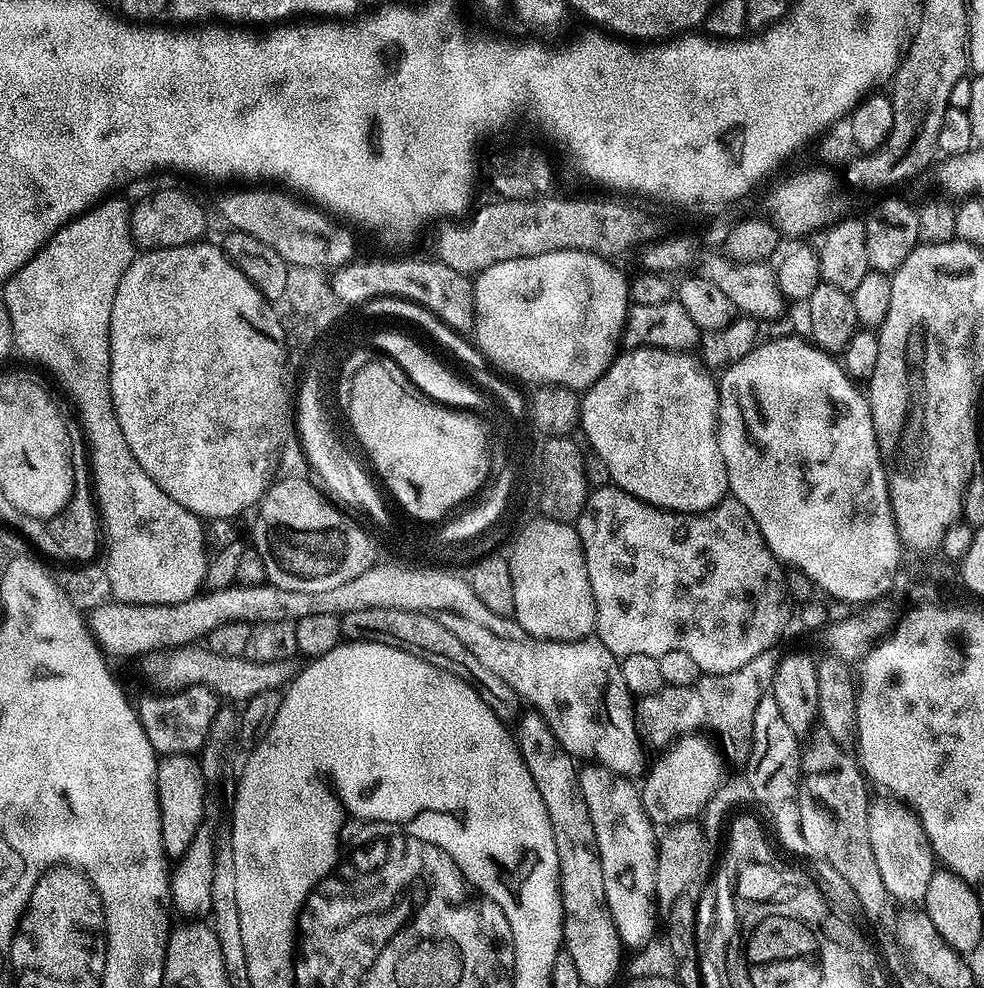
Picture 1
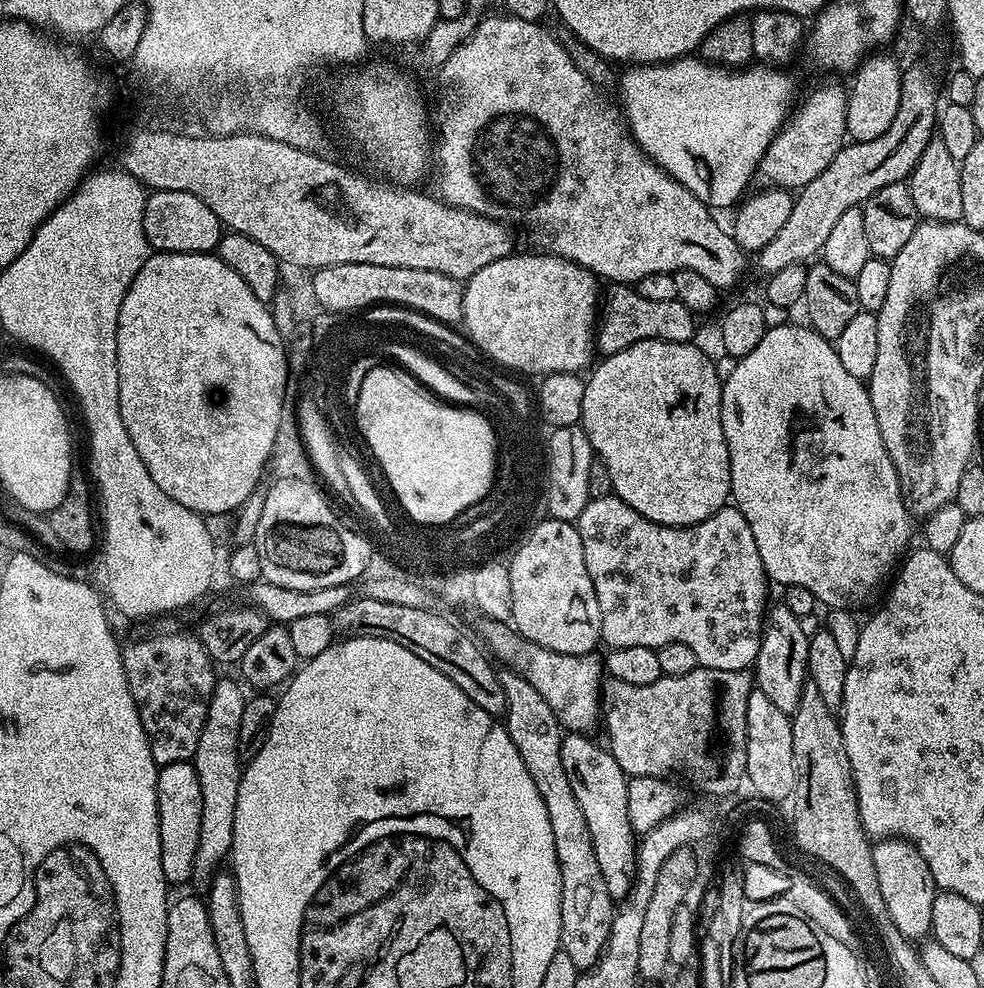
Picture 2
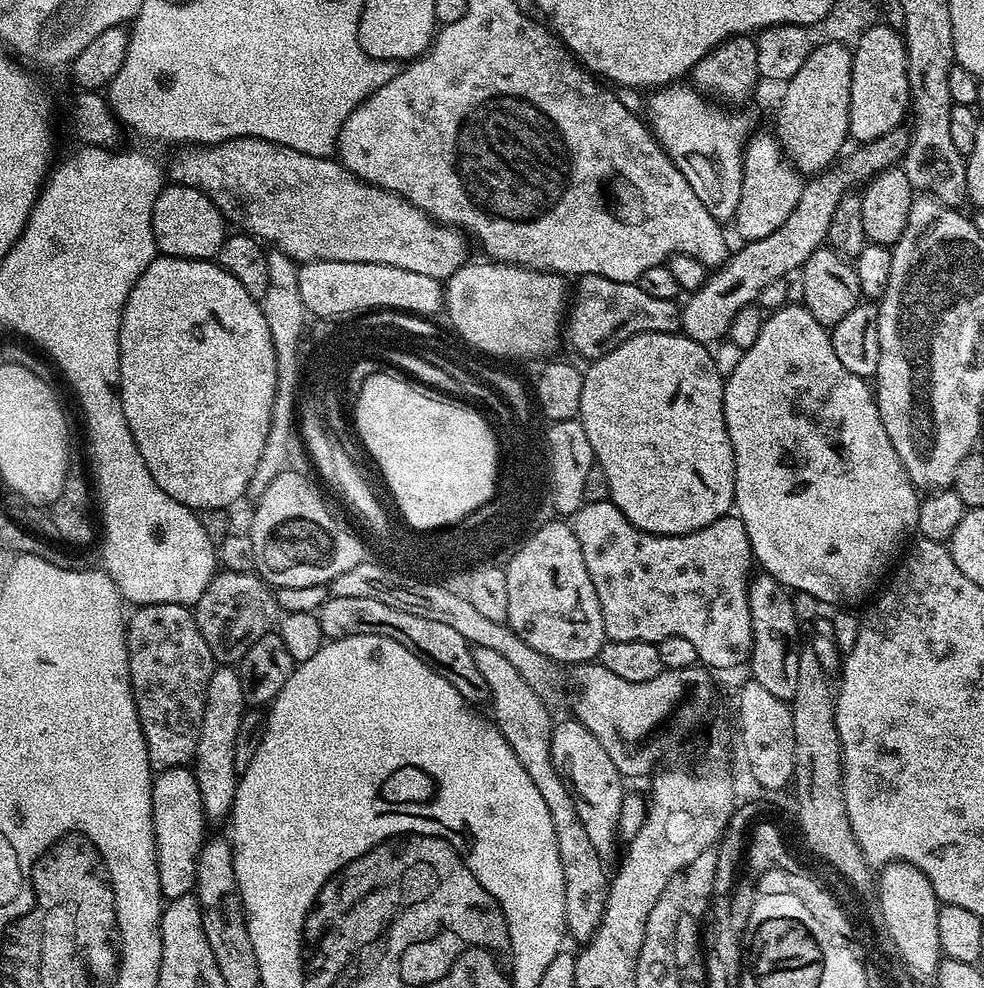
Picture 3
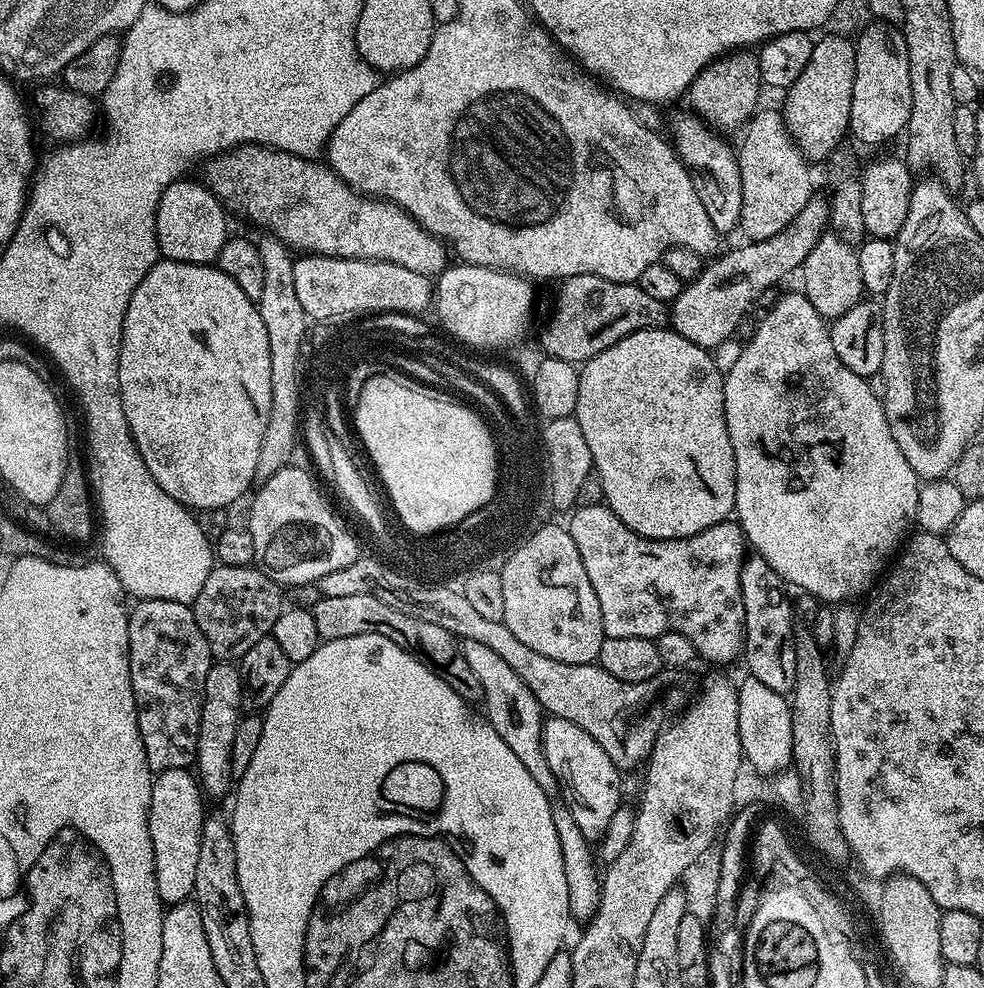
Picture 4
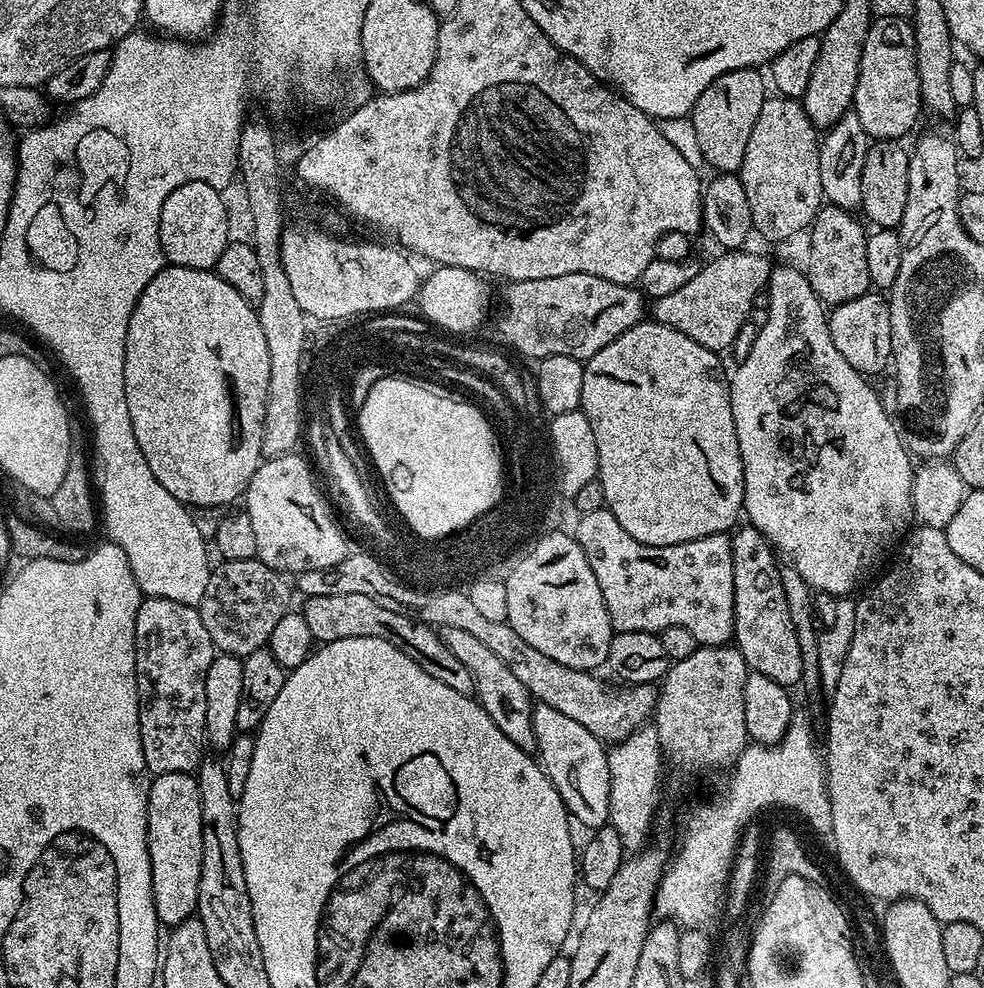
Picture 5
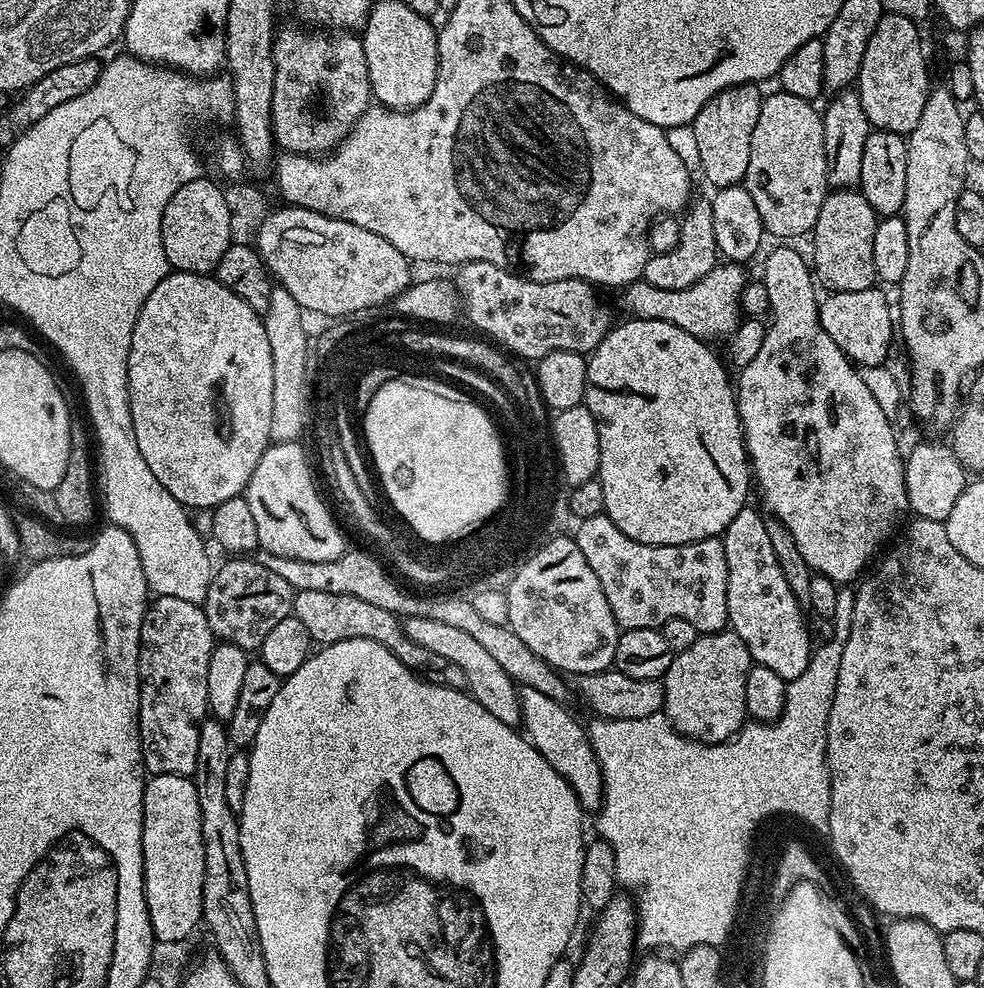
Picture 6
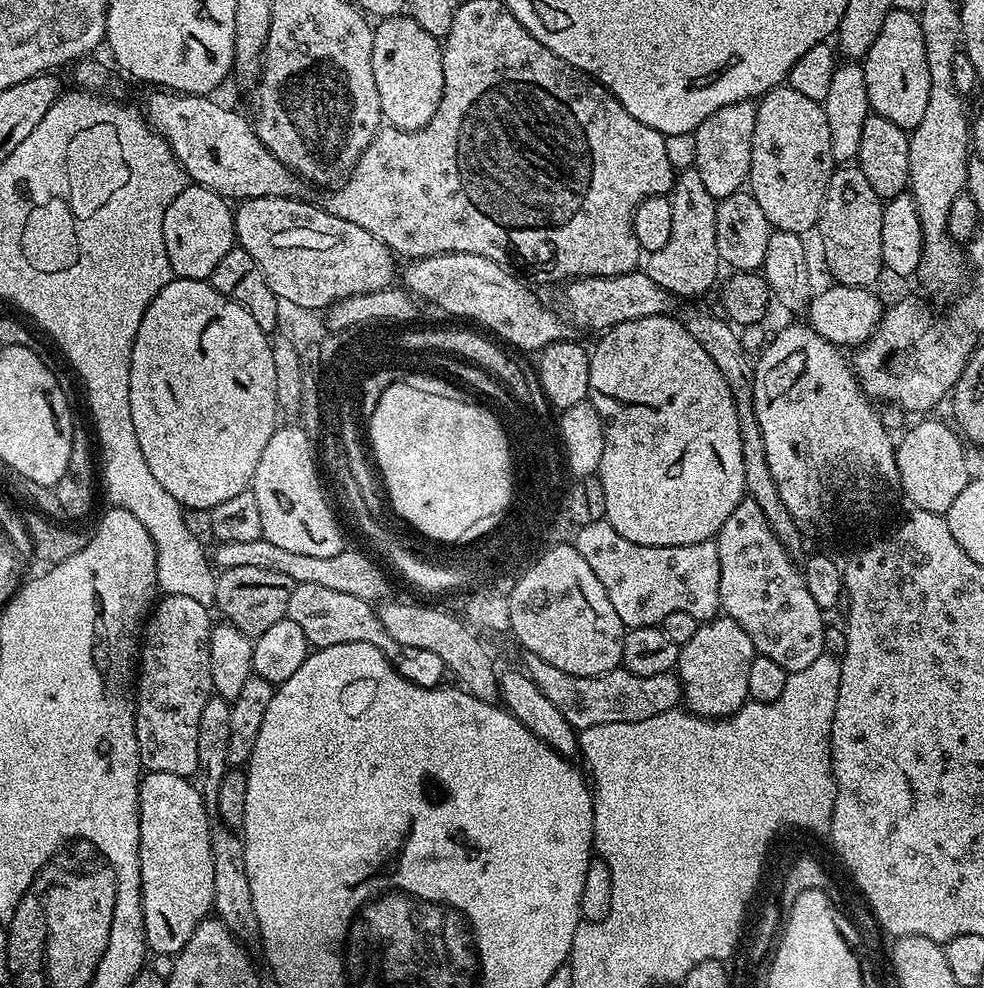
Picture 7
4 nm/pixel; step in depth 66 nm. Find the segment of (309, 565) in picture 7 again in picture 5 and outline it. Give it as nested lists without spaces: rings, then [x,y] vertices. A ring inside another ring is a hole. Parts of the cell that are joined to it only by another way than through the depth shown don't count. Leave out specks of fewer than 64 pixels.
[[[371,552],[346,558],[343,563],[334,565],[333,568],[306,570],[299,573],[295,577],[295,580],[297,584],[295,584],[295,587],[298,589],[298,592],[298,587],[300,587],[301,597],[304,598],[310,596],[322,598],[333,594],[366,594],[366,598],[374,598],[374,602],[379,602],[381,606],[386,606],[386,610],[394,610],[398,614],[411,616],[413,620],[418,620],[421,624],[427,624],[433,629],[443,630],[453,628],[454,630],[467,630],[473,638],[479,638],[493,654],[498,654],[498,658],[502,658],[504,665],[518,677],[518,682],[522,682],[522,686],[526,686],[526,690],[530,693],[536,704],[554,706],[554,710],[566,714],[566,718],[574,718],[574,722],[579,722],[582,726],[586,726],[586,730],[590,730],[590,734],[594,734],[598,739],[604,741],[605,745],[619,744],[631,732],[641,727],[647,721],[644,719],[647,716],[649,719],[656,707],[656,698],[658,695],[656,684],[633,684],[631,686],[616,686],[620,688],[611,688],[606,681],[599,680],[596,677],[599,675],[562,666],[562,662],[554,662],[554,658],[549,658],[547,654],[542,654],[540,651],[534,650],[534,646],[530,646],[530,642],[525,642],[523,638],[518,638],[518,630],[511,628],[508,623],[493,622],[484,617],[470,603],[467,591],[461,590],[459,587],[450,587],[433,590],[429,595],[411,592],[409,588],[401,587],[397,583],[397,580],[392,580],[392,576],[388,575],[381,568],[377,557]]]

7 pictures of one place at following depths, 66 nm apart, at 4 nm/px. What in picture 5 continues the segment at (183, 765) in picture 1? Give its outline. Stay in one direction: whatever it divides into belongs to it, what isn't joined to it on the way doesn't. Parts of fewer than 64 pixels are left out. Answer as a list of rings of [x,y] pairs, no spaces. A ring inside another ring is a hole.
[[[179,772],[152,776],[148,785],[146,811],[154,910],[161,925],[175,926],[195,913],[198,902],[198,878],[202,874],[202,802],[198,794],[195,775]]]

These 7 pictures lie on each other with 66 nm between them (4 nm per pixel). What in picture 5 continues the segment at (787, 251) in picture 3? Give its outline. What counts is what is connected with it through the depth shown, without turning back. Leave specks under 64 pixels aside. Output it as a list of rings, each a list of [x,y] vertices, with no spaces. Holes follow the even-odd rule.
[[[724,250],[717,260],[698,267],[697,273],[684,286],[654,300],[650,308],[651,319],[662,326],[670,326],[670,330],[678,330],[678,334],[686,334],[686,338],[694,338],[694,342],[706,346],[706,350],[724,354],[739,338],[756,295],[767,289],[768,279],[772,277],[773,261],[748,251]]]

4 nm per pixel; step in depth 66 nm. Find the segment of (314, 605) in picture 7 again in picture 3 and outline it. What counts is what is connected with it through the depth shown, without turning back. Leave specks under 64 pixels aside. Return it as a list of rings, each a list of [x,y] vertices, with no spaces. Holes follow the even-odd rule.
[[[329,595],[322,606],[315,611],[318,626],[322,626],[325,641],[341,640],[358,634],[378,634],[382,638],[394,638],[394,642],[406,646],[410,654],[422,658],[426,666],[430,666],[462,698],[473,706],[489,699],[486,678],[482,678],[478,666],[474,666],[473,645],[458,630],[446,626],[443,622],[434,622],[434,618],[418,618],[418,614],[406,614],[406,610],[394,610],[394,606],[386,606],[386,602],[377,602],[374,598],[338,598]]]

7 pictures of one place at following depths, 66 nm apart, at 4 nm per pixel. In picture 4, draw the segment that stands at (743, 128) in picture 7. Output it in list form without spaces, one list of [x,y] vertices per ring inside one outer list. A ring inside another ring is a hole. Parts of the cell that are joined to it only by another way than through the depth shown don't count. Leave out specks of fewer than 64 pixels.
[[[737,50],[706,65],[688,87],[686,100],[692,103],[693,110],[697,112],[693,113],[709,129],[725,134],[724,132],[732,132],[735,128],[743,129],[761,107],[760,88],[762,89],[759,55],[752,50]]]

